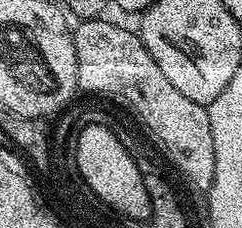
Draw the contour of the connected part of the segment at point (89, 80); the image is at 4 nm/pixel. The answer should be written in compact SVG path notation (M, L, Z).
M105 17L81 19L72 27L72 40L76 54L76 85L81 92L105 95L125 103L133 115L143 117L151 124L152 131L168 146L173 159L191 175L198 184L205 184L212 175L214 136L210 133L210 117L207 106L190 101L178 93L174 85L158 69L158 61L150 57L146 45L135 30L127 31Z

